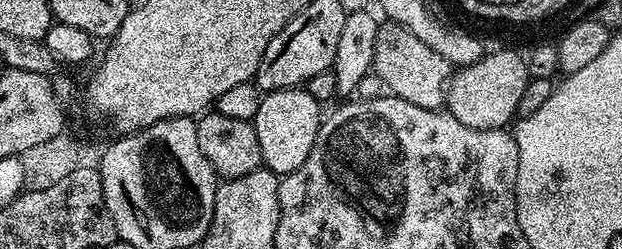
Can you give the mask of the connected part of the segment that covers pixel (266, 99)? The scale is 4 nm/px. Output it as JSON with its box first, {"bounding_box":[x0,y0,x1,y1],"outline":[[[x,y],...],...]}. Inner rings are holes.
{"bounding_box":[253,87,324,175],"outline":[[[303,87],[278,89],[260,96],[253,124],[257,131],[257,143],[261,143],[261,155],[266,168],[286,175],[297,171],[297,167],[309,159],[309,151],[313,151],[317,131],[324,119],[324,114],[319,113],[319,109],[321,103]]]}

